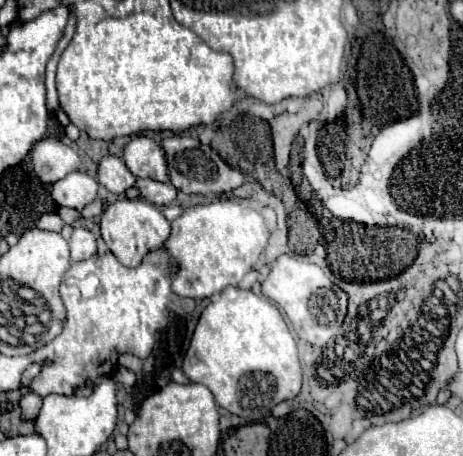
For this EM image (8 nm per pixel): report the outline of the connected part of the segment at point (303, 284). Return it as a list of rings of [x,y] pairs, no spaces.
[[[282,254],[268,274],[268,278],[262,282],[262,294],[276,302],[286,316],[290,318],[296,334],[314,344],[314,346],[326,346],[330,340],[334,340],[340,334],[342,320],[346,316],[346,294],[326,276],[326,272],[312,264],[302,262],[296,256]]]

